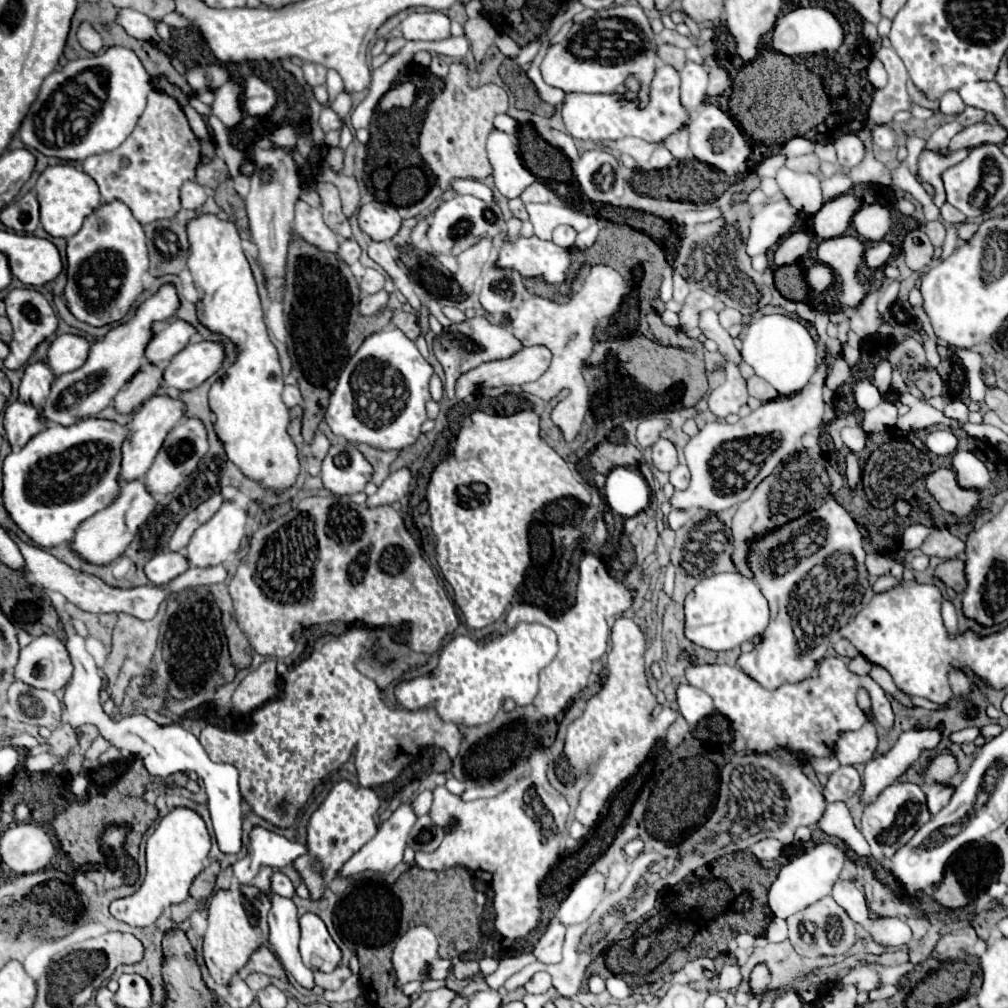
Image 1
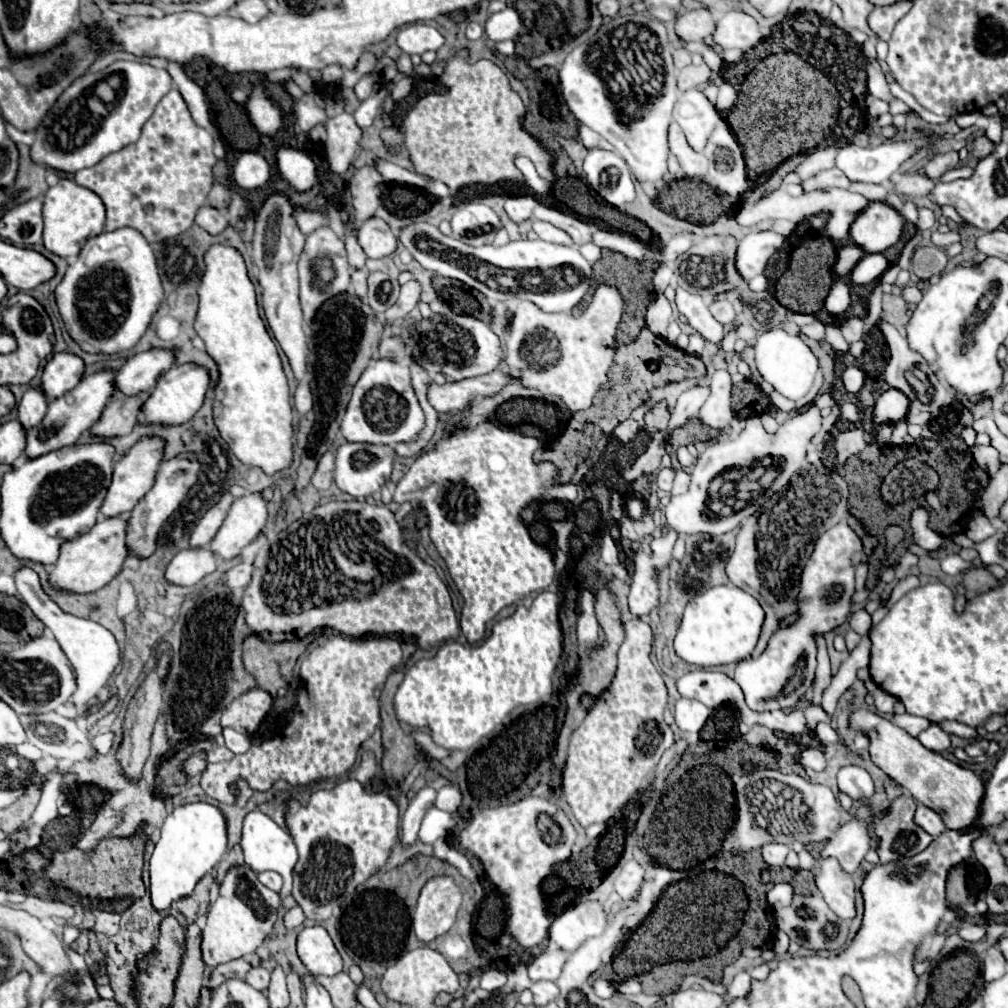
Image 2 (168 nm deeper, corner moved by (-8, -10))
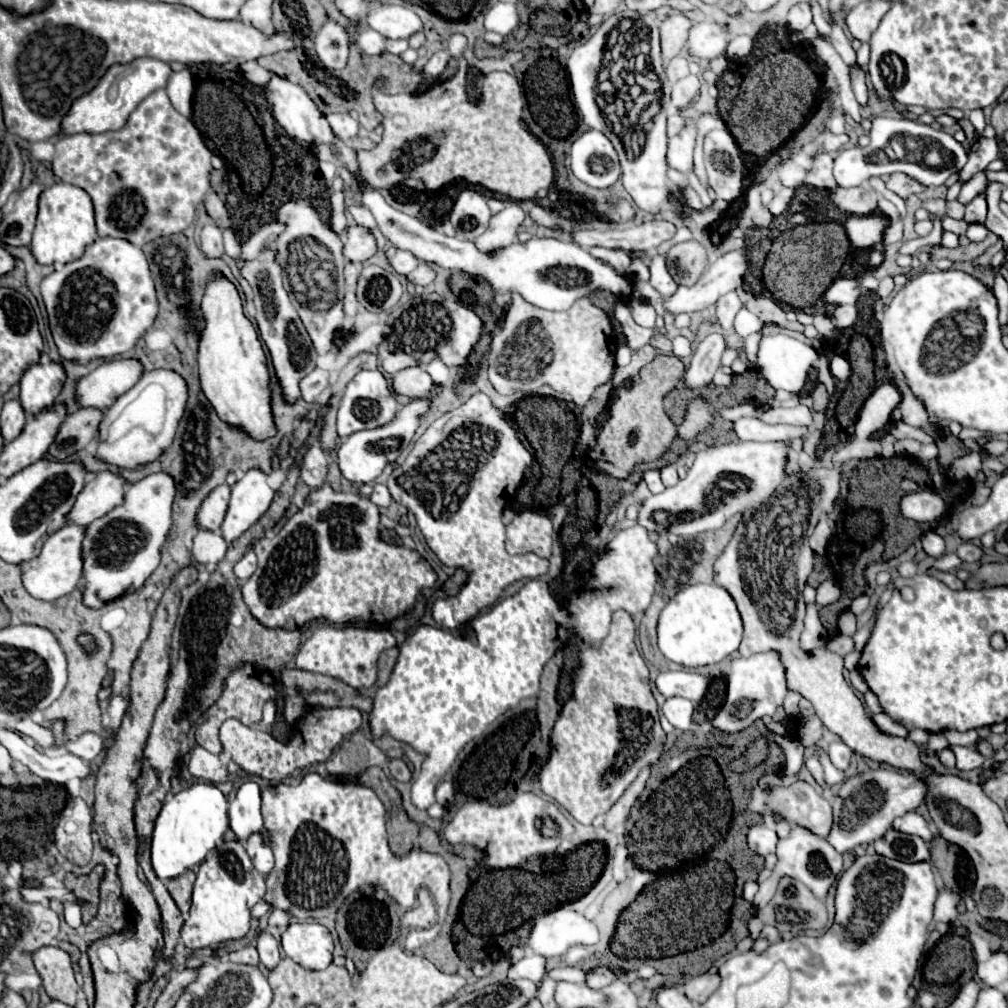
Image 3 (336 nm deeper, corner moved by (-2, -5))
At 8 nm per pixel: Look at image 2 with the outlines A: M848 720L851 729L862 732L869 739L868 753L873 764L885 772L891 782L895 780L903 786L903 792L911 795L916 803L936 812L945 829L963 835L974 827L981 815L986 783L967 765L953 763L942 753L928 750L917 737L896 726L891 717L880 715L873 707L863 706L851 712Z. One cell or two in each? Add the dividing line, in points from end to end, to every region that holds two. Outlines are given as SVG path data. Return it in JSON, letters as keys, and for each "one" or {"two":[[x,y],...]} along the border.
{"A":"one"}

